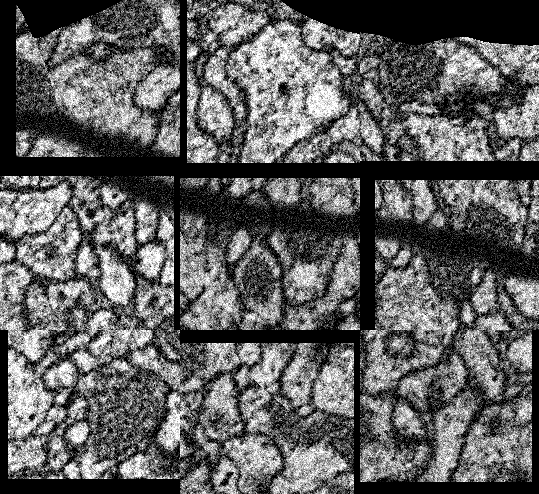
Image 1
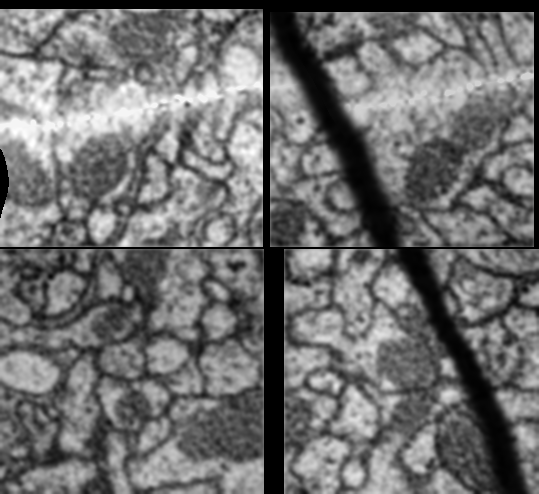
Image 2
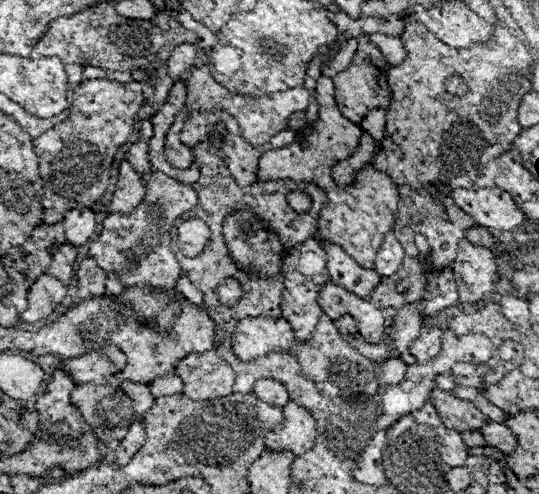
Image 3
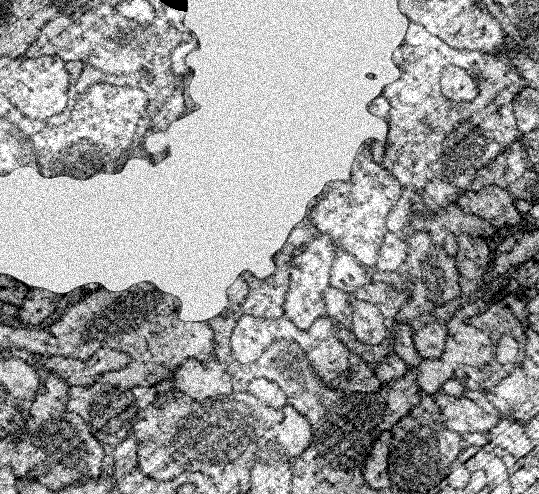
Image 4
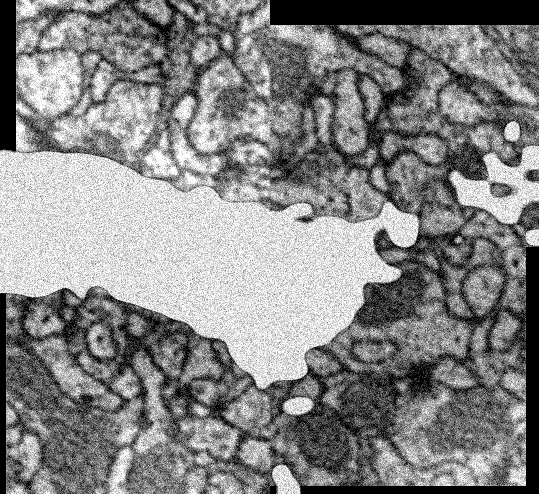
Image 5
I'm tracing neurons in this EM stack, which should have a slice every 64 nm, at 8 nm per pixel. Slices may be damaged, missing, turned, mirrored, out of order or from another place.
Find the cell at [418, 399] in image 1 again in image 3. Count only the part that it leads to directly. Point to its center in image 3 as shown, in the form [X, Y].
[144, 400]

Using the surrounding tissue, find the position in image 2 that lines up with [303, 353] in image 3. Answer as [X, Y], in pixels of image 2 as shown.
[359, 342]

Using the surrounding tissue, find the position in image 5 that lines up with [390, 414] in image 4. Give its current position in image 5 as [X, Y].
[126, 431]

